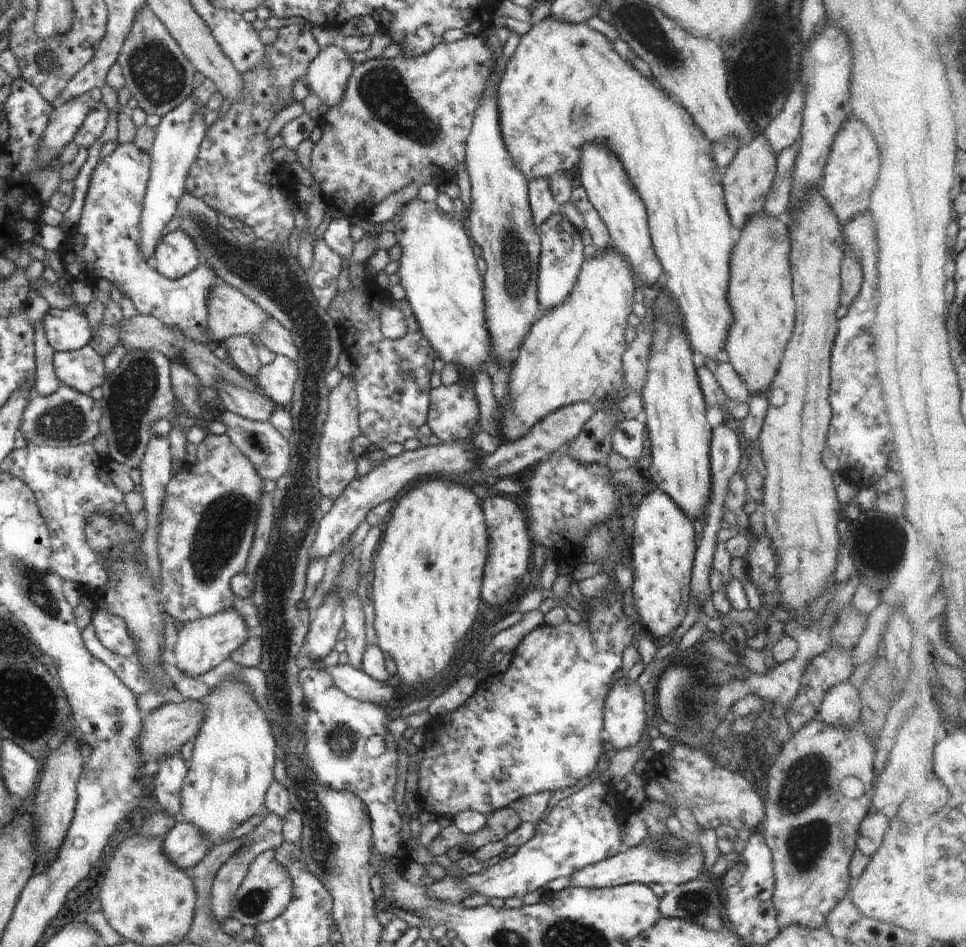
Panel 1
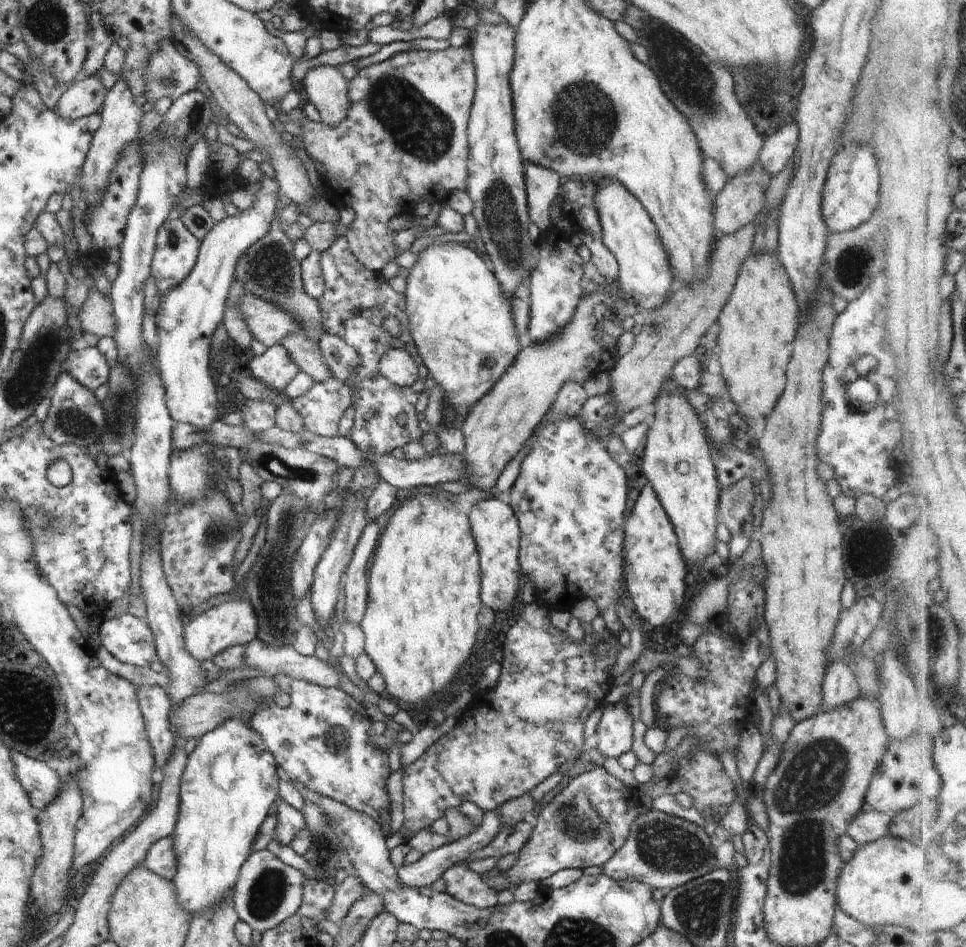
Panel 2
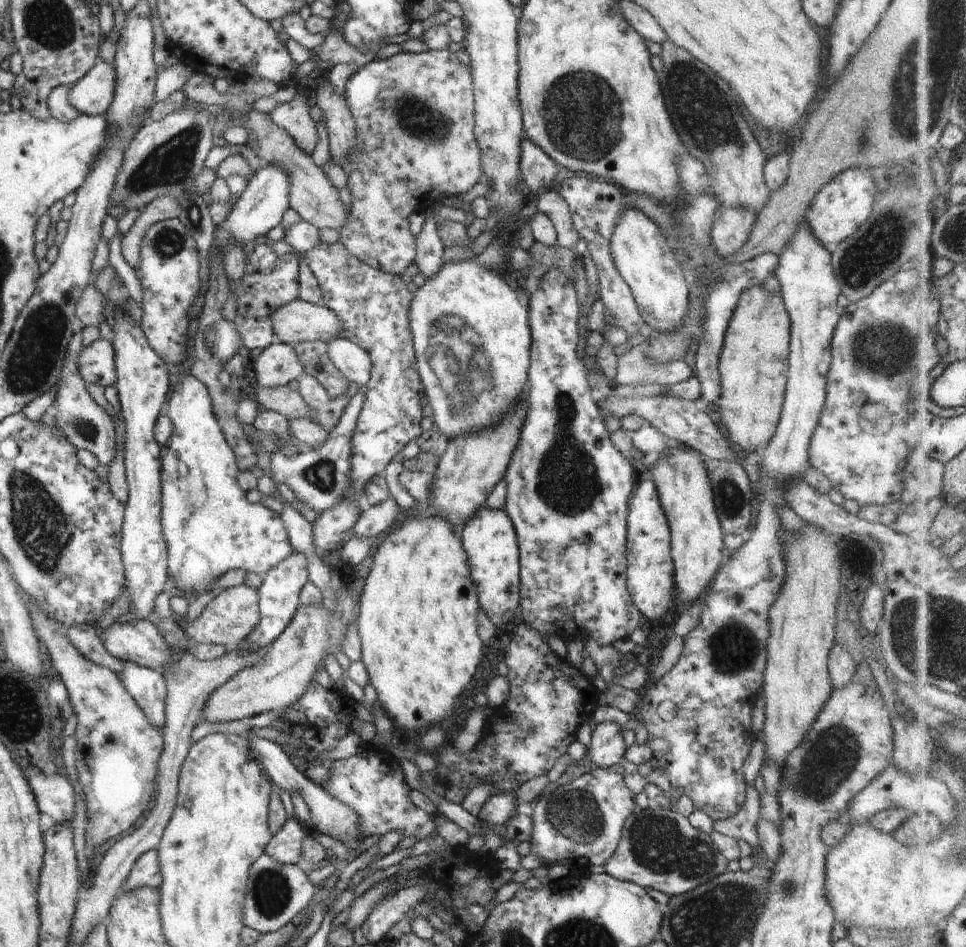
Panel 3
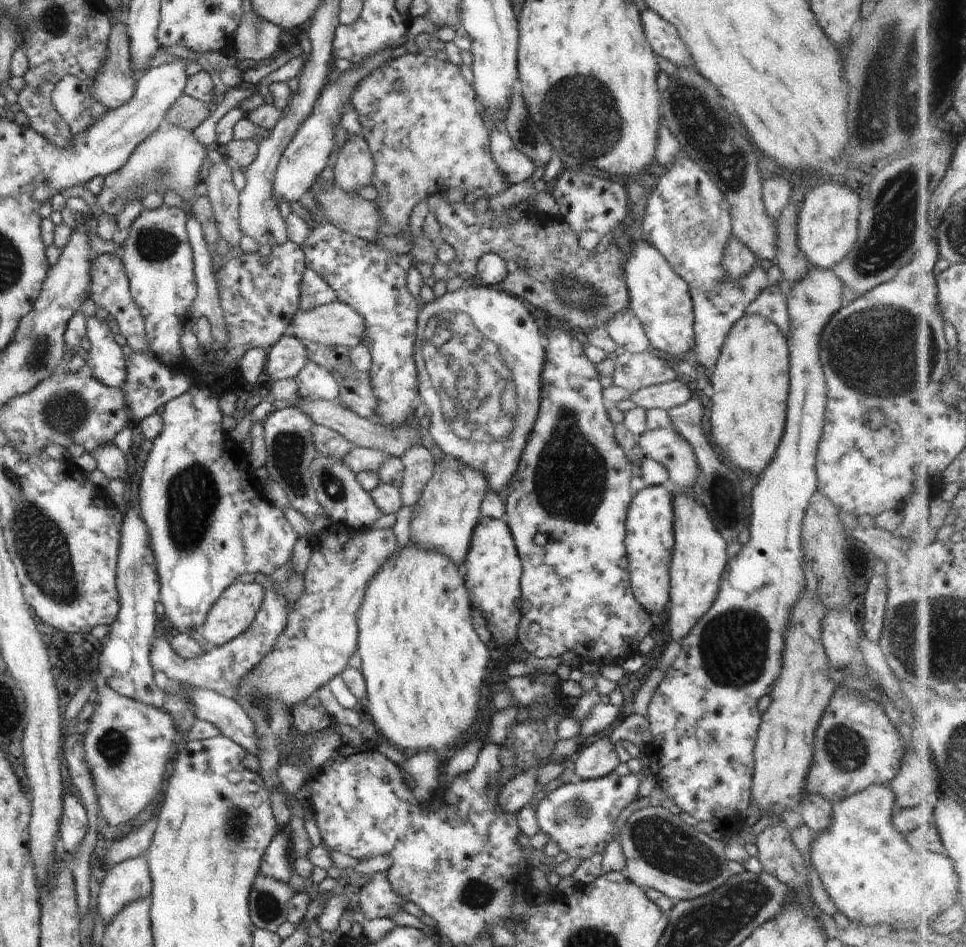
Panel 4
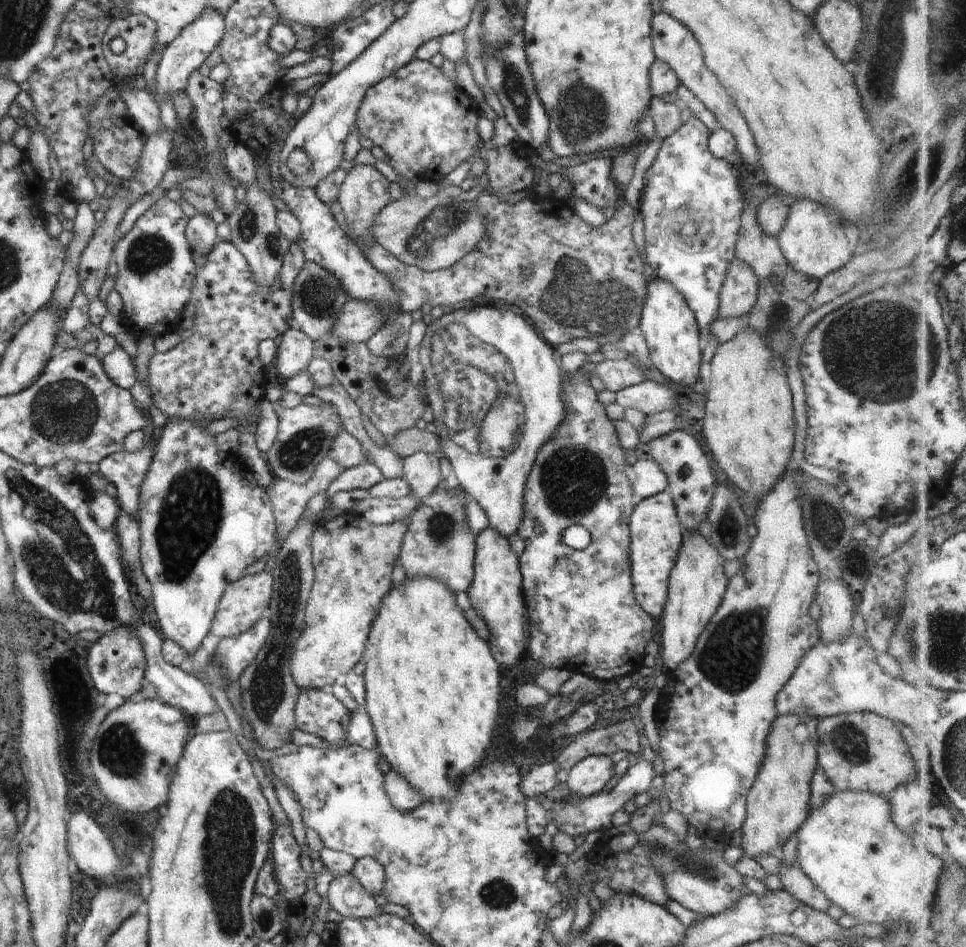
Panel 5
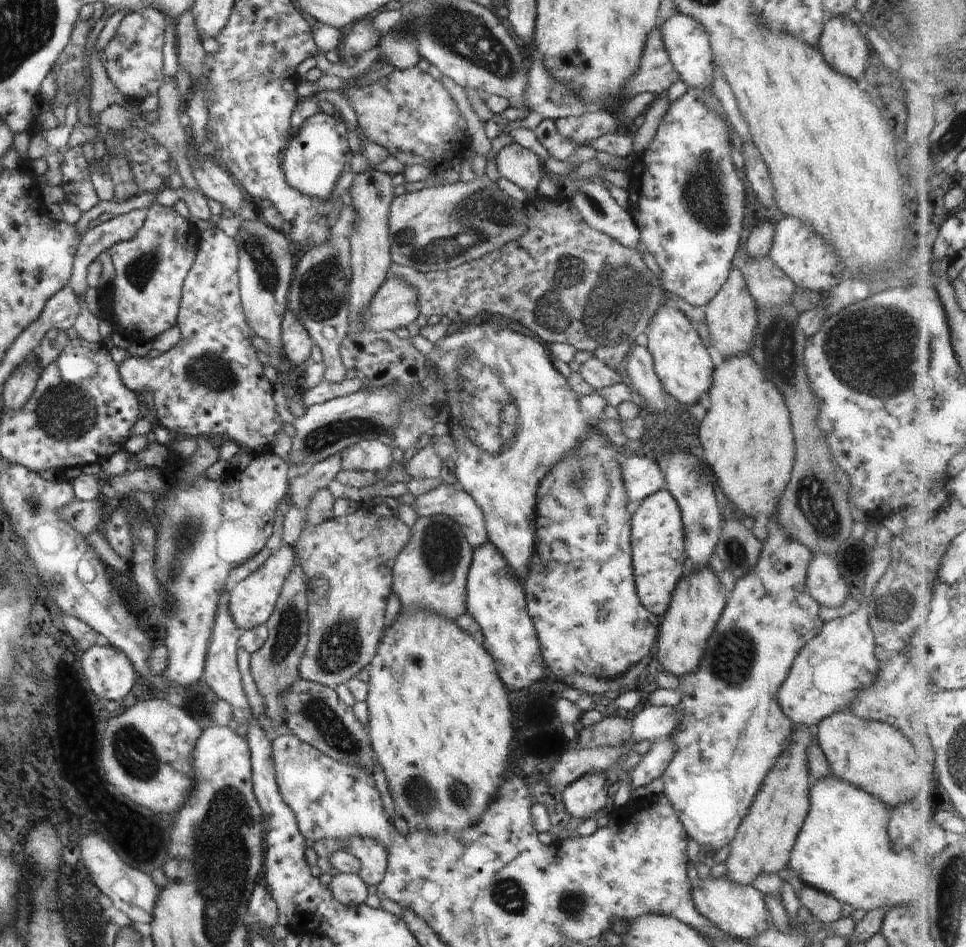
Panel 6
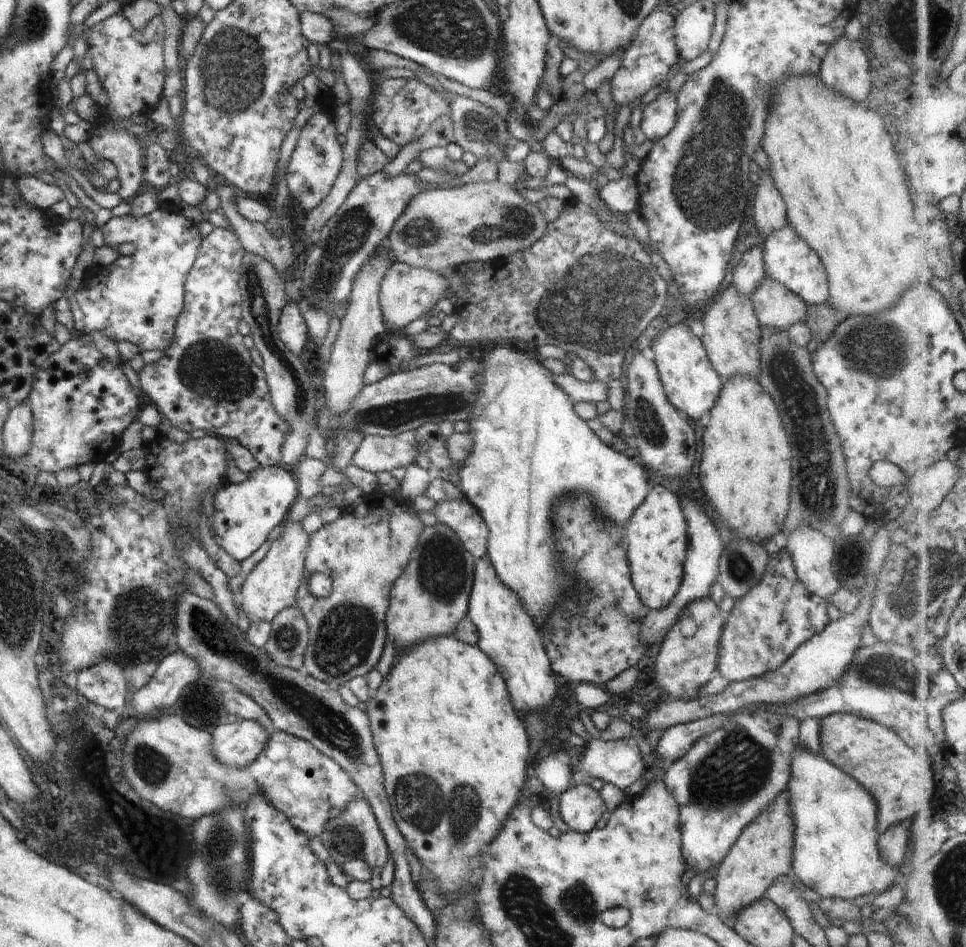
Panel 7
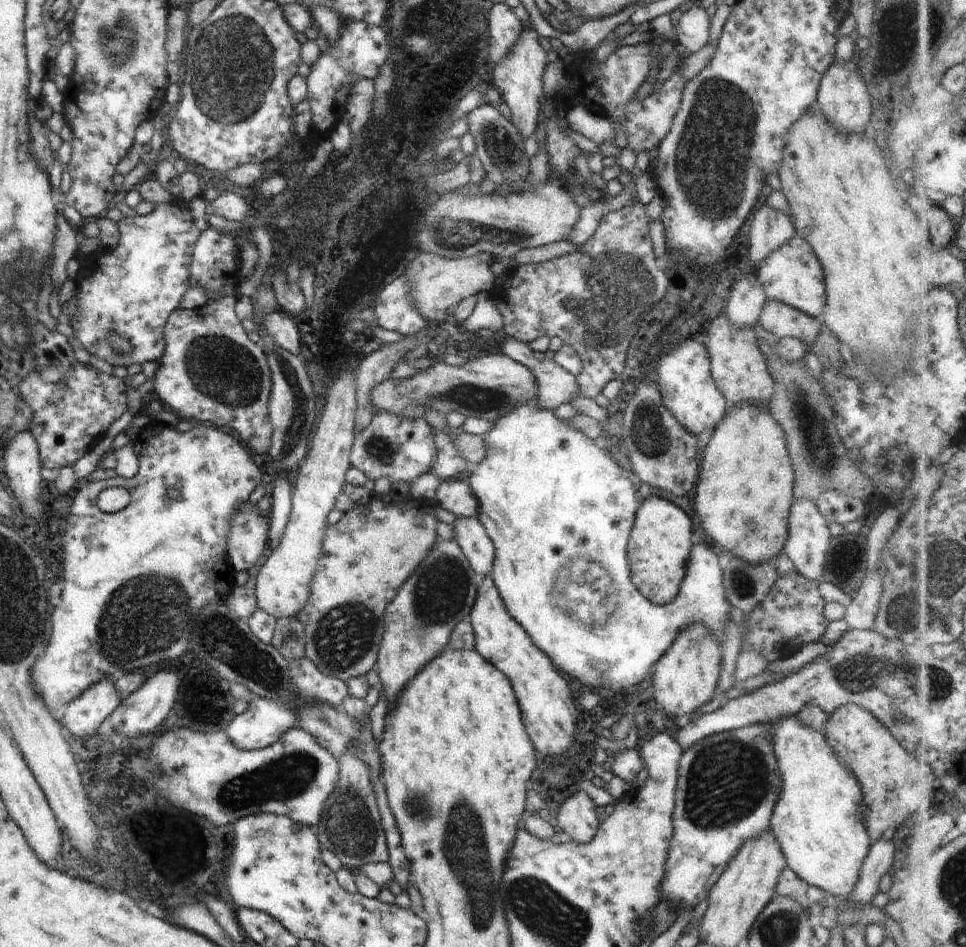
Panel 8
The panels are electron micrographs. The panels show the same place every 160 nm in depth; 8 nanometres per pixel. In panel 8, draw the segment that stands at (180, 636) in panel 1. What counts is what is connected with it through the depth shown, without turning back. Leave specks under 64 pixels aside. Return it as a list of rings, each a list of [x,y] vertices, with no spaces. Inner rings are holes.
[[[352,362],[338,380],[330,386],[330,394],[320,416],[320,422],[313,432],[314,440],[306,452],[296,484],[292,486],[291,512],[281,540],[271,550],[265,564],[256,578],[255,596],[258,609],[265,610],[277,619],[296,618],[308,600],[309,584],[318,559],[322,539],[327,529],[326,515],[334,509],[334,503],[342,490],[345,474],[350,468],[350,451],[355,439],[355,418],[357,409],[357,382],[355,373],[360,362]]]

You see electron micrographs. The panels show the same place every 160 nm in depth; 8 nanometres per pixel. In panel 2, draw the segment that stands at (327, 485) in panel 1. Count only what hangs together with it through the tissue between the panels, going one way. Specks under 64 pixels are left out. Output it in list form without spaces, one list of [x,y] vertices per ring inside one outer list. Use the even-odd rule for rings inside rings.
[[[330,377],[326,382],[316,383],[304,394],[291,400],[291,406],[303,417],[305,430],[324,438],[338,437],[338,425],[346,409],[352,403],[353,390],[344,382]]]

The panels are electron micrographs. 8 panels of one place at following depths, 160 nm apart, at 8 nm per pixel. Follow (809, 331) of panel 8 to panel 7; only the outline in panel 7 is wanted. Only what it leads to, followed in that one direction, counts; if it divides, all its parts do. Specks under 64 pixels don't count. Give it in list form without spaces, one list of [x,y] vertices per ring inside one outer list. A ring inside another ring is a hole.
[[[768,275],[757,284],[750,297],[761,325],[787,329],[805,320],[807,304]]]

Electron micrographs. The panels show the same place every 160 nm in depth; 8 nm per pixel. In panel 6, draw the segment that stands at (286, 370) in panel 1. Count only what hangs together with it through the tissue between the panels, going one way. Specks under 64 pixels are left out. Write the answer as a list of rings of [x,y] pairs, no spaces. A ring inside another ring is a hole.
[[[288,308],[281,322],[281,346],[287,364],[294,366],[304,364],[311,357],[314,346],[313,338]]]

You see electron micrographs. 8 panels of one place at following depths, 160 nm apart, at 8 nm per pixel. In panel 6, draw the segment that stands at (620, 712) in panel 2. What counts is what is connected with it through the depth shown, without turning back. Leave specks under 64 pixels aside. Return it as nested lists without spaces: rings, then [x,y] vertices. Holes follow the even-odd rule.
[[[592,771],[572,781],[562,791],[567,811],[576,818],[586,818],[606,806],[610,779],[605,773]]]

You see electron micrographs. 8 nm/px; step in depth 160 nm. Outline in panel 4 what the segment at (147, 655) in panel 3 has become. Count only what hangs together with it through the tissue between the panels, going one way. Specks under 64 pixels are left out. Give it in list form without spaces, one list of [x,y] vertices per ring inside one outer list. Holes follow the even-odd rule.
[[[265,585],[263,601],[253,623],[234,640],[219,647],[210,646],[199,657],[185,659],[178,656],[162,635],[156,635],[156,645],[153,646],[152,644],[149,656],[154,670],[164,672],[171,681],[178,681],[181,684],[200,687],[201,689],[212,689],[216,693],[234,698],[239,682],[264,656],[271,652],[279,639],[280,633],[287,625],[289,602],[280,590],[281,588],[278,585],[275,587]]]

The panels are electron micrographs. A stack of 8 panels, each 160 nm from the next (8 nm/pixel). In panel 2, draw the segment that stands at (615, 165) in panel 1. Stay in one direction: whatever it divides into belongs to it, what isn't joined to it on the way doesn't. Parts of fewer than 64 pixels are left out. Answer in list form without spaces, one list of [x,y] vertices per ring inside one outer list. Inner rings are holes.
[[[596,179],[598,190],[594,196],[594,206],[602,224],[602,241],[619,265],[619,282],[622,294],[628,303],[636,303],[648,312],[662,306],[670,295],[668,291],[674,280],[668,252],[660,242],[656,224],[646,208],[616,180]]]

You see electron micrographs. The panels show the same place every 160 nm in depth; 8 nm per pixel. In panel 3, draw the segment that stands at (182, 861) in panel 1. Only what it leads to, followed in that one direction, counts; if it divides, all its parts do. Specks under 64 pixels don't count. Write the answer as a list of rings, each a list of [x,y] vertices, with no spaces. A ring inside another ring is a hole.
[[[156,849],[145,852],[134,863],[123,890],[138,887],[159,888],[162,884],[162,873]]]

